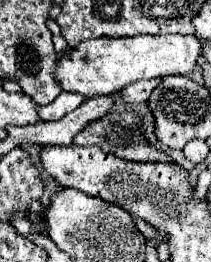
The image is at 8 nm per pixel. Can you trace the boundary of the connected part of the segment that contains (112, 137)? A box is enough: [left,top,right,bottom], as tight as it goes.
[73,107,175,163]

